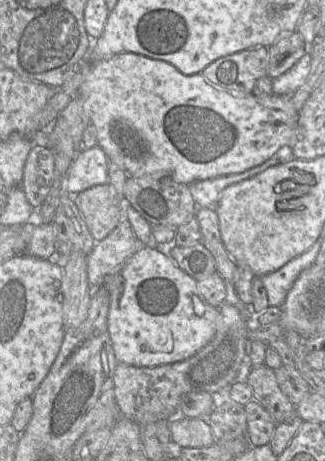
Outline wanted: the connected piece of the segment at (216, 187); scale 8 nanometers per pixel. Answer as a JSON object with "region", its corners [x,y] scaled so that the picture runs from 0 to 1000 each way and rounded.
{"region":[[[772,364],[745,375],[603,393],[578,401],[578,406],[609,451],[662,451],[680,419],[695,406],[760,390],[778,382],[782,369]]]}

